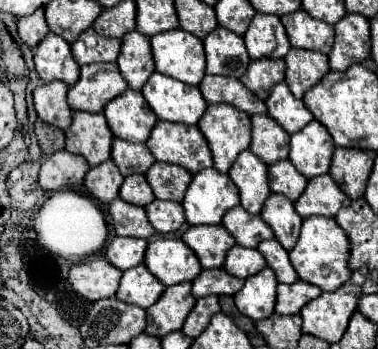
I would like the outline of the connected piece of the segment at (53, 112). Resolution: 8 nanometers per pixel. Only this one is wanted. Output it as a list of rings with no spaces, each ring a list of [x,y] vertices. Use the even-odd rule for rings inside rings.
[[[62,81],[38,85],[34,89],[34,107],[38,117],[60,129],[68,129],[72,123],[72,109],[66,101],[66,93],[68,85]]]

